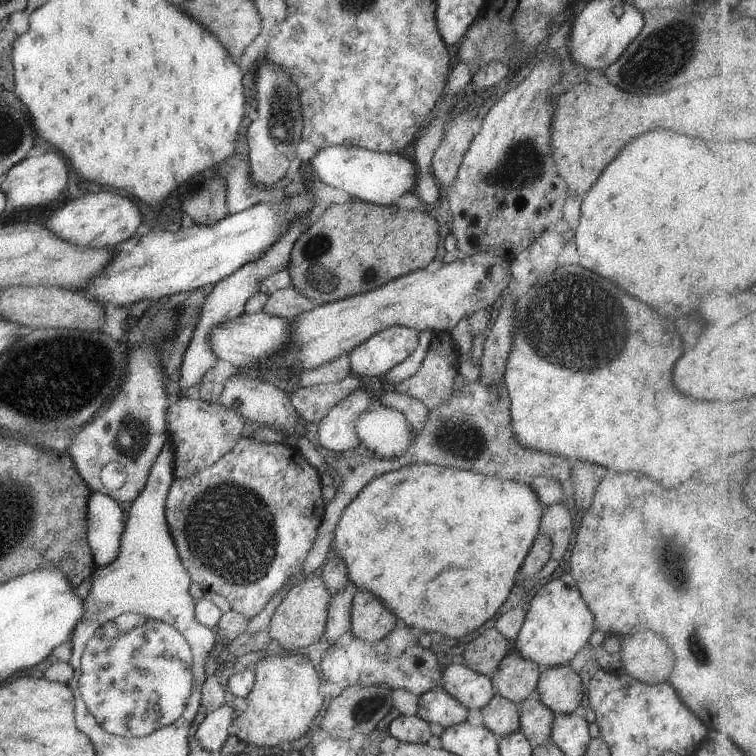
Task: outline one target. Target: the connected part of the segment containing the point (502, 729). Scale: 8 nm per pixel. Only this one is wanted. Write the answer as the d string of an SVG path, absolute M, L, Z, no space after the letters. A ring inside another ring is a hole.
M494 695L483 708L479 708L482 726L497 736L508 736L520 729L518 705Z

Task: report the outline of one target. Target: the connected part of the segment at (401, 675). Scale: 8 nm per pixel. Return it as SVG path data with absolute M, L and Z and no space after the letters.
M401 620L389 630L385 638L379 642L365 642L348 636L340 642L331 645L323 654L319 670L326 683L332 683L345 689L353 684L359 686L375 686L385 684L389 690L401 689L413 696L419 696L431 690L438 684L442 672L429 648L422 648L418 644L421 631L410 628Z

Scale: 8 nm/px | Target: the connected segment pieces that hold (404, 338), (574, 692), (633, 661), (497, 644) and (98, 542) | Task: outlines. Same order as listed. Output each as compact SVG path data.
M393 325L373 334L349 352L350 373L363 379L385 375L399 365L419 344L419 333Z
M567 663L541 669L535 695L553 714L570 714L583 700L581 680Z
M639 630L619 637L621 672L646 684L667 681L674 666L674 655L667 642L651 630Z
M487 628L465 644L464 666L478 674L491 676L501 658L510 650L510 643L495 628Z
M99 492L91 493L87 500L86 538L96 568L109 564L117 556L125 519L119 502Z

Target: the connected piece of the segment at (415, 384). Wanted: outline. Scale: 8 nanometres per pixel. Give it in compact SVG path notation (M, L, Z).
M445 332L434 336L426 352L427 354L425 354L419 369L409 378L397 382L392 390L398 394L419 400L425 406L425 409L431 410L431 408L437 408L439 402L445 402L449 398L449 394L453 392L453 378L457 373L460 354L451 337Z

